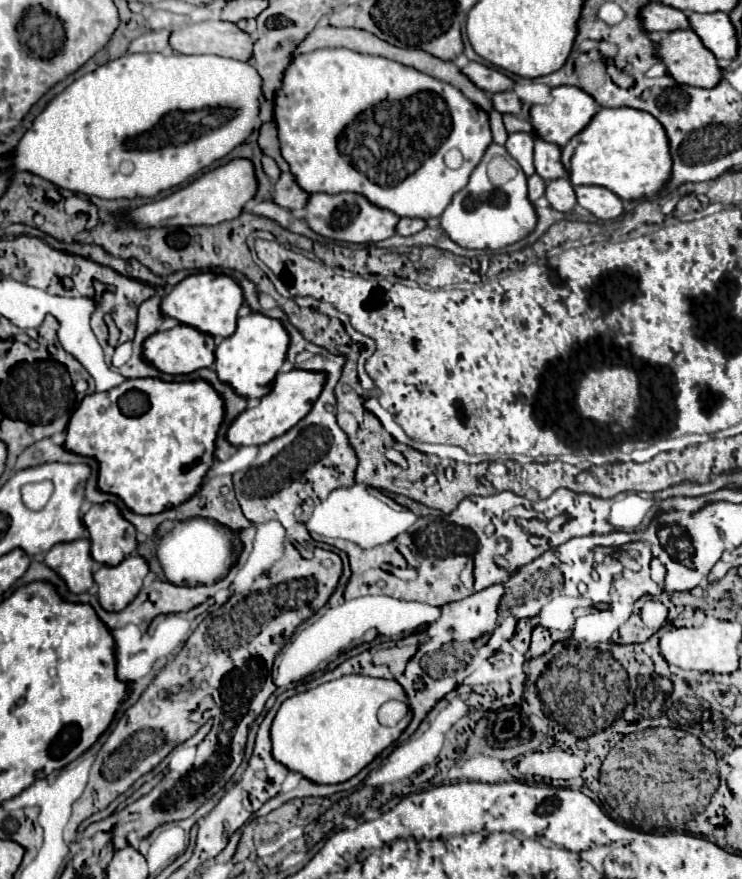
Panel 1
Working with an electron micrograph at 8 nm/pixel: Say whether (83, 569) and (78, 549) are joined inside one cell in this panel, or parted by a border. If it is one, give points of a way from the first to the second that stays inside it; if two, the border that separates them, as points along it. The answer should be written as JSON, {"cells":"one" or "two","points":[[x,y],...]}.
{"cells":"one","points":[[82,559]]}

